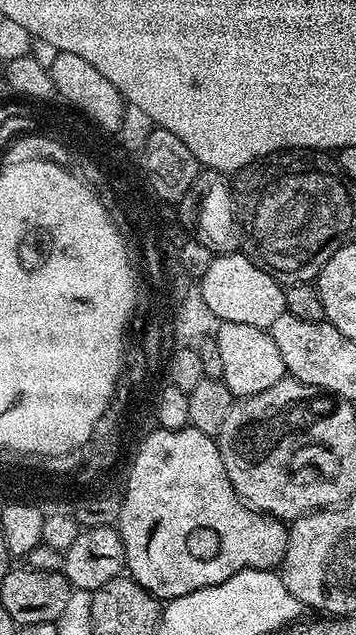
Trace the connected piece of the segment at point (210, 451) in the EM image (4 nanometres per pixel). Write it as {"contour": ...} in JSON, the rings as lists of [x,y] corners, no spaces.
{"contour":[[[184,426],[175,431],[164,431],[161,429],[151,430],[147,434],[146,440],[138,447],[138,452],[134,455],[134,460],[130,463],[130,476],[126,479],[126,495],[121,496],[122,511],[118,514],[116,530],[122,537],[124,545],[124,553],[126,554],[125,570],[130,578],[136,580],[148,593],[152,593],[154,598],[159,601],[169,601],[176,597],[186,597],[188,593],[192,593],[196,589],[204,589],[212,585],[220,585],[224,581],[228,581],[228,577],[232,577],[236,573],[245,571],[248,567],[260,567],[263,569],[274,569],[279,566],[280,559],[274,555],[254,555],[254,551],[258,551],[264,546],[262,534],[265,531],[274,531],[281,536],[284,531],[283,524],[273,517],[254,517],[258,519],[250,519],[252,511],[243,500],[238,498],[234,492],[234,486],[230,483],[228,473],[224,469],[224,461],[220,457],[220,449],[216,442],[215,436],[205,435],[196,430],[192,426]]]}

